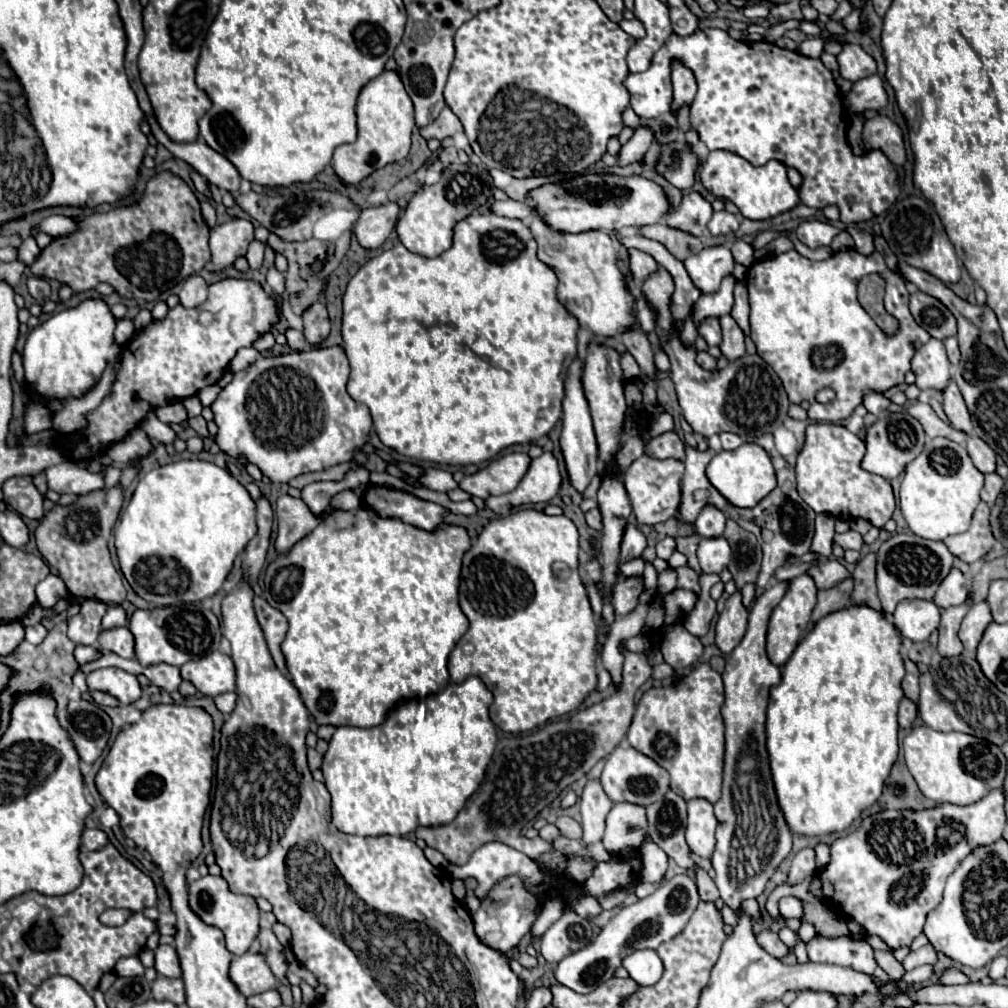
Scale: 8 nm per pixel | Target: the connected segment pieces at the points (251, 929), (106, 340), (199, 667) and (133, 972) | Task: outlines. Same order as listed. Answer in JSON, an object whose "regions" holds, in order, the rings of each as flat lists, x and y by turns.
{"regions":[[[203,876,197,882,189,884,189,904,191,910,207,924,213,924,223,930,227,950,231,954,245,954,251,946,251,942,259,934,259,908,255,898,243,896,243,894,233,894,227,888,227,882,221,876]],[[85,300,77,308,61,310,51,314,43,324,33,328,27,336,25,348,23,348,23,366,25,366,25,394,29,400,43,404,49,408,51,402,67,402,69,398,83,398,89,394,99,378,103,376,103,370,109,362,117,362,121,358,121,346,115,342,115,318,111,316,107,304,103,300]],[[215,652,197,662,183,664,181,678,191,682,203,696,211,696,211,698,235,690,233,660,221,652]],[[131,956,131,958,121,958,115,966,115,974,117,976,143,976,143,966,139,962,137,956]]]}

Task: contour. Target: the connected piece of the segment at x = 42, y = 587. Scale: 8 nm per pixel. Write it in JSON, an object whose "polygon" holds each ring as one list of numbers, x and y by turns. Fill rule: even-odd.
{"polygon":[[49,574,45,580,37,584,37,602,45,610,51,610,65,594,67,594,67,588,63,580,55,574]]}

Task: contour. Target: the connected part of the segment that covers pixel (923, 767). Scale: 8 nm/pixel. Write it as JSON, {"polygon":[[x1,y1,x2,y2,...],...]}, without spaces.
{"polygon":[[915,726,903,740,903,756,923,796,935,802,975,804,987,792,1001,788,1007,776,1007,758,995,744,961,732,937,732,929,726]]}

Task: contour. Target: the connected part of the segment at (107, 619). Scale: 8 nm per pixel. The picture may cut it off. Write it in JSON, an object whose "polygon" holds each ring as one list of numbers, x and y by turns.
{"polygon":[[109,606,107,614,103,616,103,630,113,630,127,624,127,614,121,606]]}

